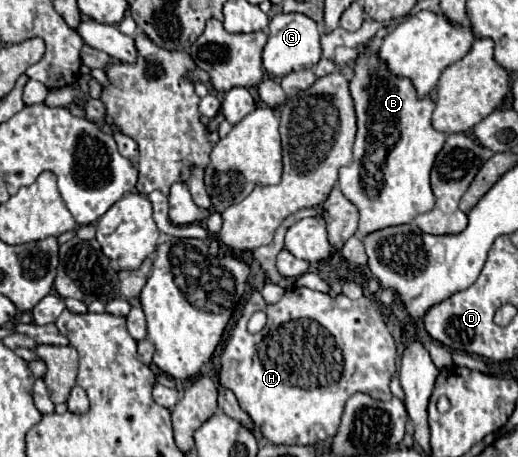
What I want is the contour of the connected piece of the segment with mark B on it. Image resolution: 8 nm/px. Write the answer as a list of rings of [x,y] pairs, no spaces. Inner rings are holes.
[[[358,55],[350,93],[356,105],[358,133],[354,161],[340,169],[338,185],[344,197],[360,211],[358,237],[366,237],[370,231],[412,223],[418,215],[434,209],[436,199],[430,189],[430,169],[446,135],[432,129],[432,99],[418,99],[410,79],[394,77],[378,55]]]

